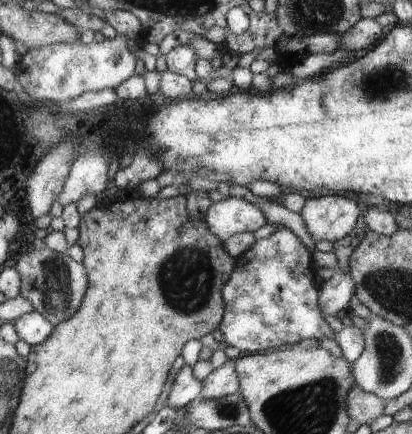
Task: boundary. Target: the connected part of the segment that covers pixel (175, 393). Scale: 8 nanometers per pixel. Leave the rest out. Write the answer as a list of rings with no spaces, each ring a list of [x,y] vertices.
[[[185,364],[173,376],[172,386],[164,404],[179,411],[200,396],[202,386],[203,383],[193,376],[193,368]]]

